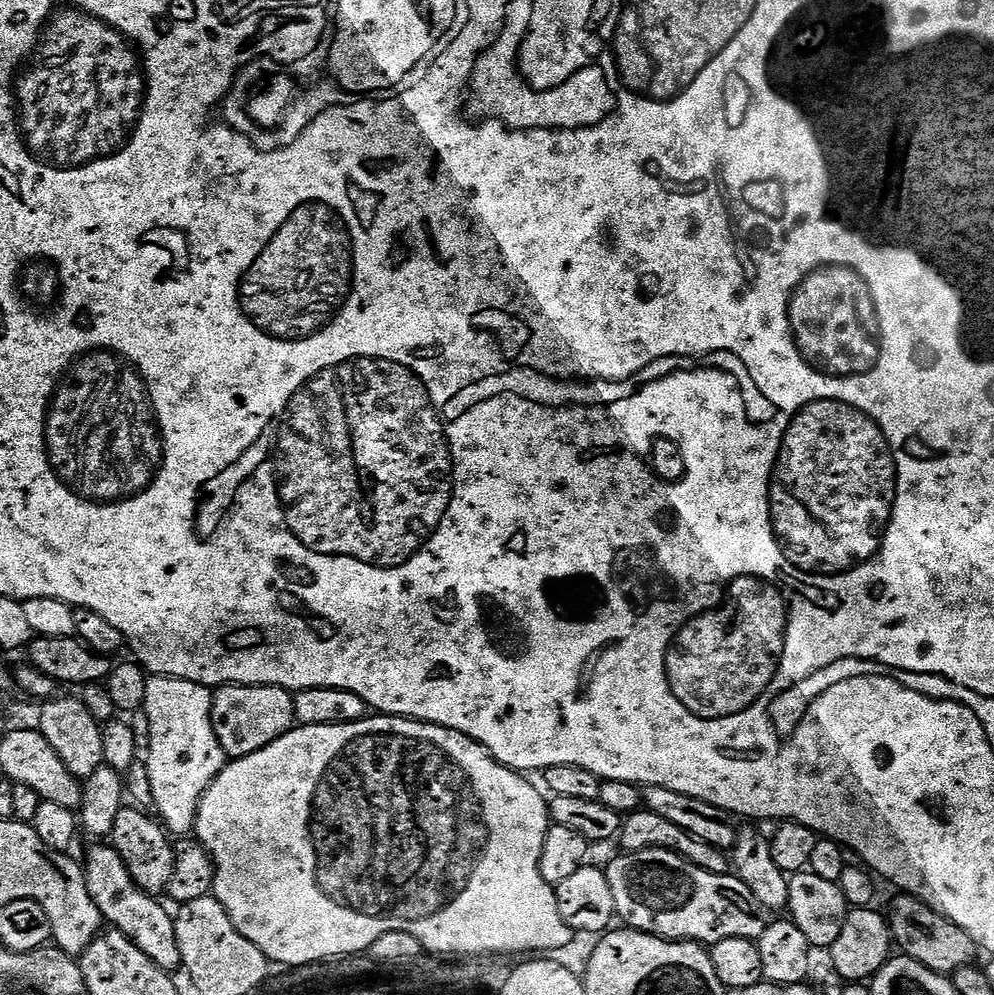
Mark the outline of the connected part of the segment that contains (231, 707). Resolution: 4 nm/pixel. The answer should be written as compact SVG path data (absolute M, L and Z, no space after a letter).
M221 684L212 693L212 725L225 757L241 760L282 738L296 724L293 693L269 684Z

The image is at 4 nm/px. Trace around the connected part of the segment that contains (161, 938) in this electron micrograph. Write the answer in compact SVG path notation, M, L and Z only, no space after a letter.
M111 843L95 844L98 845L90 849L88 857L82 860L86 886L90 890L90 898L94 898L94 906L98 906L105 921L115 931L130 938L130 942L134 942L134 946L138 946L138 950L142 950L142 954L150 958L150 962L154 962L169 974L175 973L175 968L181 967L181 962L173 913L171 911L168 913L156 901L159 899L153 898L137 886L134 878L130 878L126 870L126 862L122 862L118 850L113 848Z

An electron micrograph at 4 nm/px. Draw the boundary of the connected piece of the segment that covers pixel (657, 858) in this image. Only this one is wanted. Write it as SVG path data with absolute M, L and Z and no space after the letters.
M647 848L646 850L638 850L637 852L621 851L619 855L614 857L609 864L606 864L606 871L608 873L608 881L610 882L610 890L614 893L614 906L616 907L617 917L627 927L634 928L638 932L648 932L652 936L663 936L665 940L695 940L697 944L705 946L717 944L726 938L746 938L747 940L757 941L760 935L764 933L766 927L766 919L764 920L766 909L758 902L758 898L754 898L754 894L750 894L750 886L746 886L746 882L742 882L739 876L735 874L726 876L710 874L710 870L702 870L698 866L694 866L686 857L678 855L677 852L662 850L661 848Z

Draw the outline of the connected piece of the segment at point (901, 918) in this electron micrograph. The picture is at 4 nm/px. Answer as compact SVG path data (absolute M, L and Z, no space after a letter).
M896 894L892 909L886 912L888 926L892 930L895 947L911 960L918 961L935 972L951 974L962 966L973 963L977 958L976 943L954 922L938 914L929 904L924 904L916 896Z

